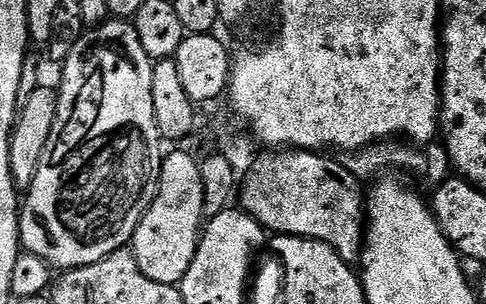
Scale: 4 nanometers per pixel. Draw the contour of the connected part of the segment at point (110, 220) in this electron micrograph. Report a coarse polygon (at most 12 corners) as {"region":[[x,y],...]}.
{"region":[[89,29],[22,198],[60,272],[131,243],[160,183],[153,59]]}

